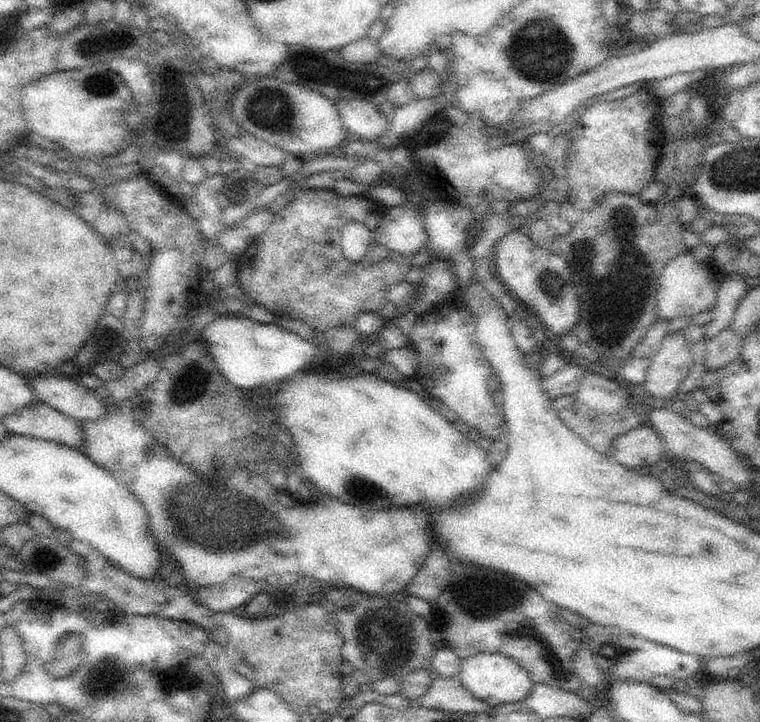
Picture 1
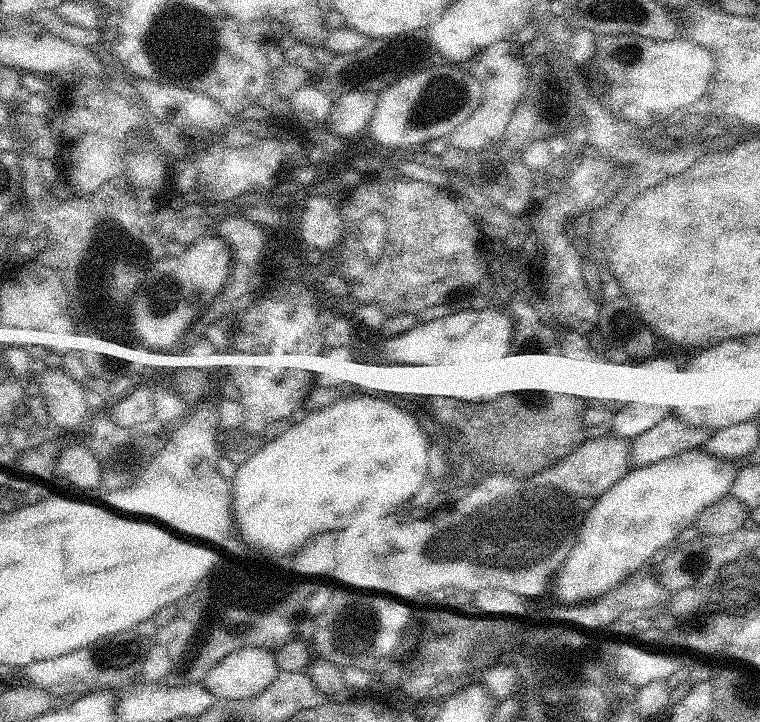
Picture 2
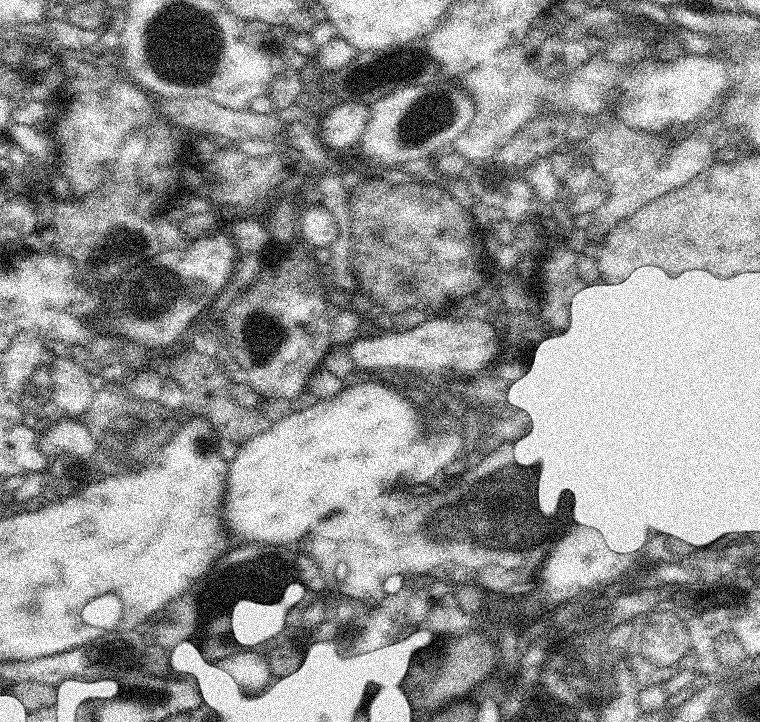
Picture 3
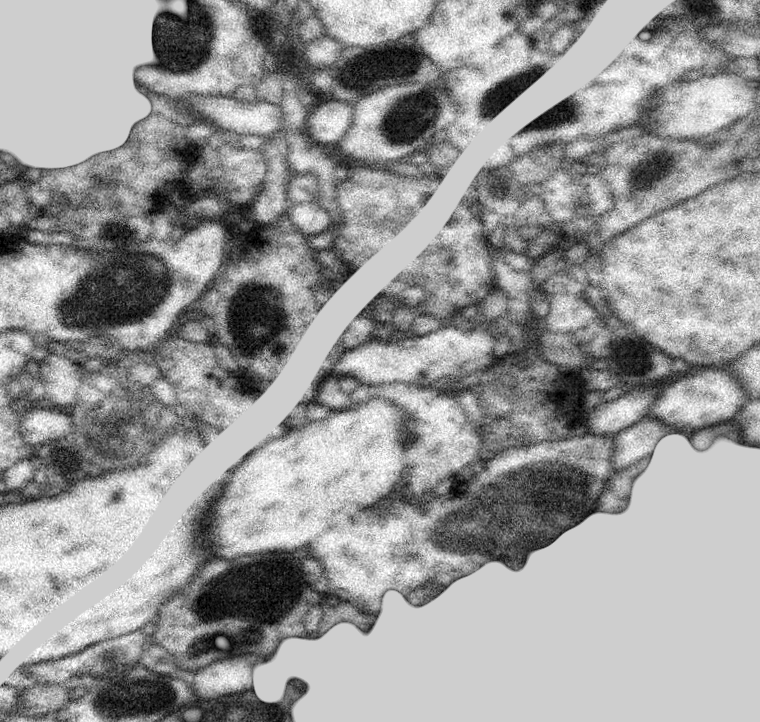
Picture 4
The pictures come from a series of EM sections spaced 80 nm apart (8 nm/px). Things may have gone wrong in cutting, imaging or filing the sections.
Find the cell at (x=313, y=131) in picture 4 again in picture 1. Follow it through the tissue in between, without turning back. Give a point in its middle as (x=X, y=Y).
(x=364, y=121)

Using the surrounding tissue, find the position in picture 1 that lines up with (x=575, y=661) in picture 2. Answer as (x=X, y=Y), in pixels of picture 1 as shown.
(x=169, y=682)

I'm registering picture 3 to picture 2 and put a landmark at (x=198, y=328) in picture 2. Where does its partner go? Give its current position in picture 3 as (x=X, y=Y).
(x=201, y=319)

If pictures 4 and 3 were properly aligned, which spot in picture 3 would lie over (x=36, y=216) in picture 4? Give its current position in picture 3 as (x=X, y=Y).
(x=46, y=226)

